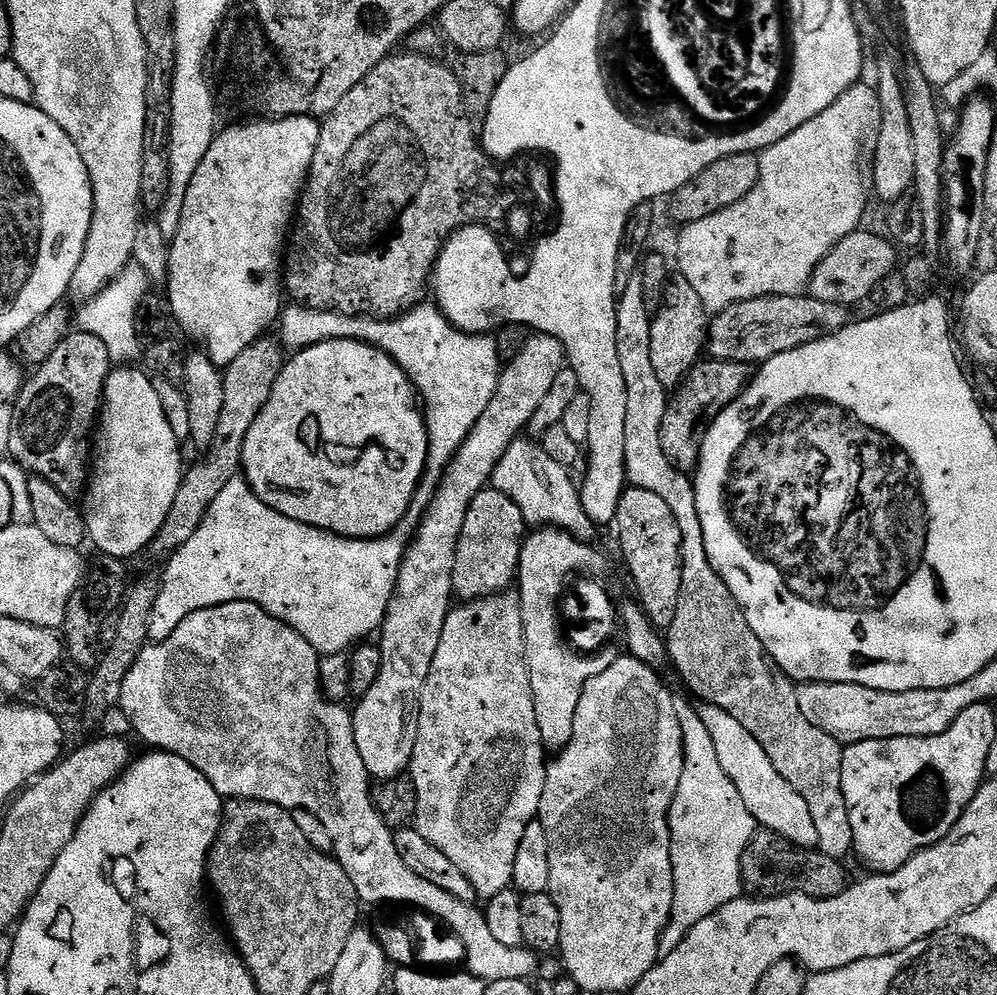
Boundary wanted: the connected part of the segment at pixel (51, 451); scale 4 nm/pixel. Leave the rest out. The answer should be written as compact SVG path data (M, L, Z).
M79 330L69 331L64 341L46 358L46 362L35 369L32 377L23 381L20 395L12 409L12 429L8 454L28 474L40 476L58 494L73 502L85 495L90 479L90 453L94 448L94 429L98 424L98 413L104 399L104 383L114 365L102 338Z

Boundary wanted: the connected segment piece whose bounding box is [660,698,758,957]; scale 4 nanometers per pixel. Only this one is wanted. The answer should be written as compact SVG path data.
M683 698L677 699L678 722L682 722L682 742L684 743L684 765L682 766L682 778L678 782L678 794L674 794L674 802L668 811L668 825L670 826L670 838L672 839L672 869L674 870L674 906L672 918L668 922L668 928L660 939L661 957L670 954L686 938L686 934L702 918L710 918L722 906L741 899L745 891L744 879L740 876L742 870L742 858L746 846L758 831L758 825L746 810L746 802L734 790L734 782L726 778L726 770L718 762L718 754L714 750L714 741L706 731L706 725L695 703L687 704Z

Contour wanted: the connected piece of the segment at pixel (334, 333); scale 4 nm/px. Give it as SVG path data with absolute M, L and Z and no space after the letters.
M428 302L391 318L344 316L341 312L323 312L297 303L291 307L281 311L278 321L278 340L285 349L309 348L323 340L364 340L382 349L394 358L394 362L398 362L398 366L402 366L422 401L424 425L428 431L424 477L420 479L412 499L413 505L427 506L462 442L466 442L470 430L474 430L478 418L482 418L482 410L486 410L486 406L490 406L490 398L494 398L502 371L495 339L488 334L458 331L439 308Z

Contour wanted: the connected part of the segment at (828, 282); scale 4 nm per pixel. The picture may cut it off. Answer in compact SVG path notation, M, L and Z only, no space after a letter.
M864 231L851 232L846 238L842 238L842 242L838 242L838 246L834 246L834 250L830 250L830 254L826 254L826 258L822 258L822 262L808 279L807 295L813 296L818 302L853 306L859 300L867 301L874 286L897 271L897 249L883 235L875 236L872 232Z

